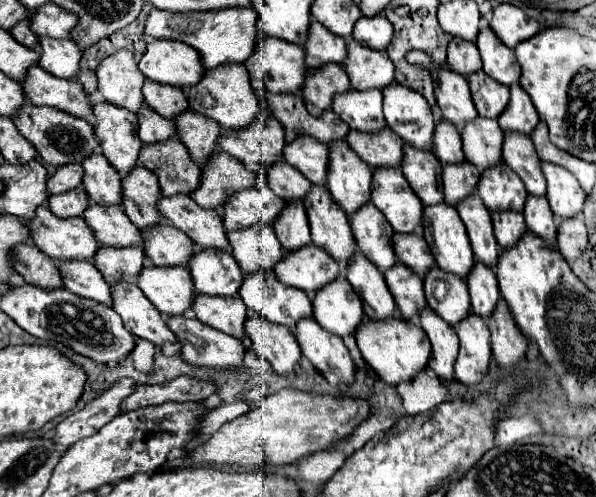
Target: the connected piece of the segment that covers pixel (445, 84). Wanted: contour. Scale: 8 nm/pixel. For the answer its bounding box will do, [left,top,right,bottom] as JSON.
[406,50,478,128]

